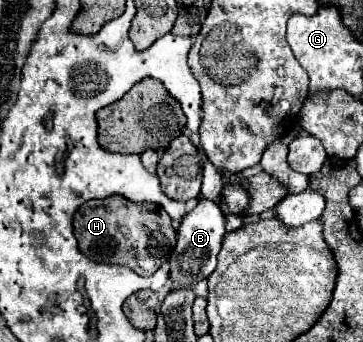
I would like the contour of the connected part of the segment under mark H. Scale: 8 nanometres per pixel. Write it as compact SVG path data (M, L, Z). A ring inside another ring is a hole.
M121 196L85 202L73 216L73 228L79 250L93 262L101 264L127 264L129 250L135 250L143 258L155 258L157 266L161 266L163 262L167 262L169 252L177 242L171 218L163 208L155 204L133 204Z

